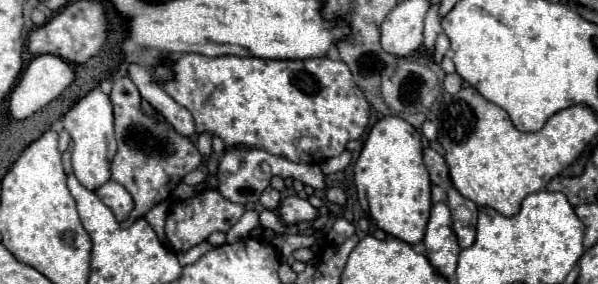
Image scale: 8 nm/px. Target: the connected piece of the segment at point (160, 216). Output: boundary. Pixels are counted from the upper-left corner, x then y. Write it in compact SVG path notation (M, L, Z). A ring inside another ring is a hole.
M164 201L164 203L156 205L154 209L150 209L150 211L144 215L144 219L152 225L152 229L156 231L156 235L158 235L158 239L162 241L162 245L164 245L164 247L168 247L168 239L164 237L164 221L166 221L166 211L168 211L168 203Z

